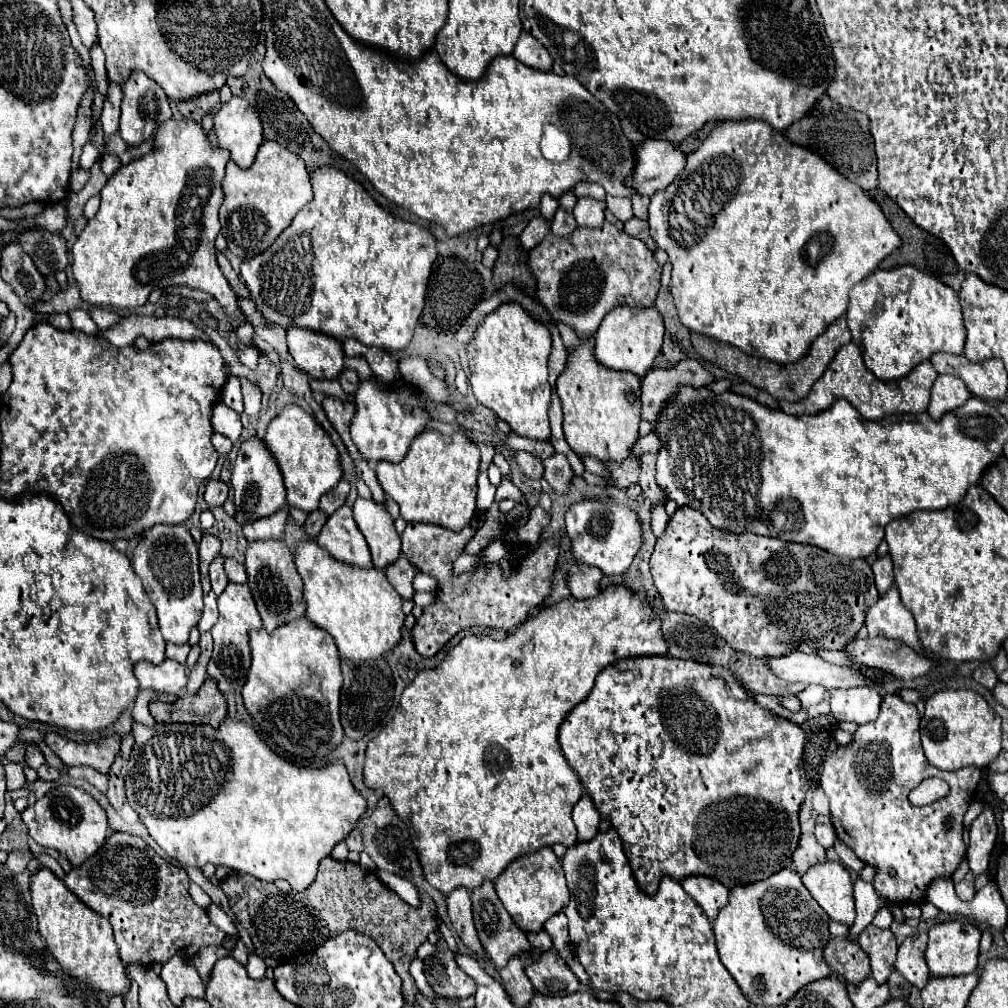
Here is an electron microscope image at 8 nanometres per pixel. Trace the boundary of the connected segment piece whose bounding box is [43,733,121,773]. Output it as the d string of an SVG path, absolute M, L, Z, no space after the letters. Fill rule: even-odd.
M49 733L45 735L45 745L51 747L51 751L69 767L77 767L77 765L85 765L85 767L93 767L101 773L105 773L109 769L109 765L113 763L113 757L121 745L117 735L105 737L99 743L83 743L77 745L73 741L67 741L63 737L59 737L57 733Z

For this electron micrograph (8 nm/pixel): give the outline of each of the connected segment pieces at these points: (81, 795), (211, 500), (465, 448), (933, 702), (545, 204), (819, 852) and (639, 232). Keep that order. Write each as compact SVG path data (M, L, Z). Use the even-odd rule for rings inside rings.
M59 785L51 789L45 797L29 805L21 813L23 823L29 827L31 837L43 845L51 847L63 855L67 855L69 863L73 867L83 865L101 845L105 845L109 837L109 825L107 825L107 815L101 809L101 805L83 789L77 789L73 785Z
M211 479L205 485L205 501L209 507L221 507L227 501L227 493L229 493L229 487L221 479Z
M423 431L411 443L407 455L397 465L381 461L377 479L385 495L397 501L401 517L407 523L431 523L451 531L461 531L469 525L477 511L477 475L479 449L463 433L441 435L439 431Z
M971 689L939 691L925 701L921 741L927 761L937 769L957 771L969 765L985 769L1002 750L1001 717L979 693Z
M545 197L541 199L541 205L539 205L539 211L541 211L541 217L545 217L545 221L551 221L555 211L559 207L559 201L553 201L553 197Z
M803 835L799 841L797 851L793 853L793 869L799 875L805 875L813 865L825 863L825 849L817 843L813 835Z
M635 217L629 219L629 221L625 223L625 233L641 239L641 241L647 245L649 251L653 251L653 253L657 251L657 245L655 245L655 241L653 241L651 235L649 235L649 225L647 225L647 221L641 221L641 219L635 219Z

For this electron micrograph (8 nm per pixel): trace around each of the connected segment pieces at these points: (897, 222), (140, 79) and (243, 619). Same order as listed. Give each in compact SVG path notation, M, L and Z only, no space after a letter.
M881 189L869 191L869 197L881 207L881 211L883 211L885 217L887 217L887 221L891 223L891 227L895 229L895 233L901 237L901 247L899 247L897 251L893 251L889 257L885 257L879 267L883 267L883 269L893 269L893 267L899 267L899 265L913 265L913 267L917 267L917 269L921 269L921 271L927 271L927 273L933 275L933 277L945 277L945 275L957 271L957 265L955 265L949 249L945 247L945 243L939 241L937 237L929 235L929 233L923 231L921 227L917 227L917 225L905 215L905 211L895 205L895 201L893 201L891 197L887 197Z
M133 73L129 81L123 85L123 105L121 105L121 127L119 133L127 147L137 147L143 141L151 139L157 127L171 119L171 107L163 93L163 89L143 73Z
M229 583L227 589L219 595L219 621L211 629L215 649L207 665L207 673L211 679L217 681L217 687L221 693L229 693L229 691L237 693L247 681L247 671L251 665L251 655L249 655L249 631L251 629L261 629L261 617L257 613L251 591L247 585Z

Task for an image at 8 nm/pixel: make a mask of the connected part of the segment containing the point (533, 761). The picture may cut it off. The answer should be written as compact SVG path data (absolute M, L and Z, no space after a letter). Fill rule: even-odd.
M607 587L593 599L565 599L561 603L555 603L553 607L545 607L539 611L535 617L529 617L523 625L517 627L515 633L507 635L503 641L491 641L491 639L479 639L479 637L465 637L461 639L455 647L451 647L445 653L445 659L433 667L433 669L423 669L417 673L417 677L411 681L411 685L403 691L399 709L395 717L391 719L389 725L367 745L365 751L365 765L363 765L363 781L365 787L373 791L381 791L387 799L397 817L405 823L409 823L415 831L415 841L413 849L421 861L421 869L429 885L433 885L439 893L445 897L459 887L465 887L467 891L473 891L483 885L483 881L497 881L497 877L503 873L503 869L517 859L519 855L539 851L543 847L551 847L555 843L561 843L565 847L573 847L577 843L577 831L571 821L571 811L575 803L583 795L583 785L579 777L569 769L561 747L557 743L557 729L563 723L565 715L581 703L589 691L593 689L595 677L601 669L607 665L619 661L619 659L629 659L629 657L645 657L645 655L665 655L667 645L659 629L659 619L655 613L649 609L647 601L643 595L633 595L627 587Z

